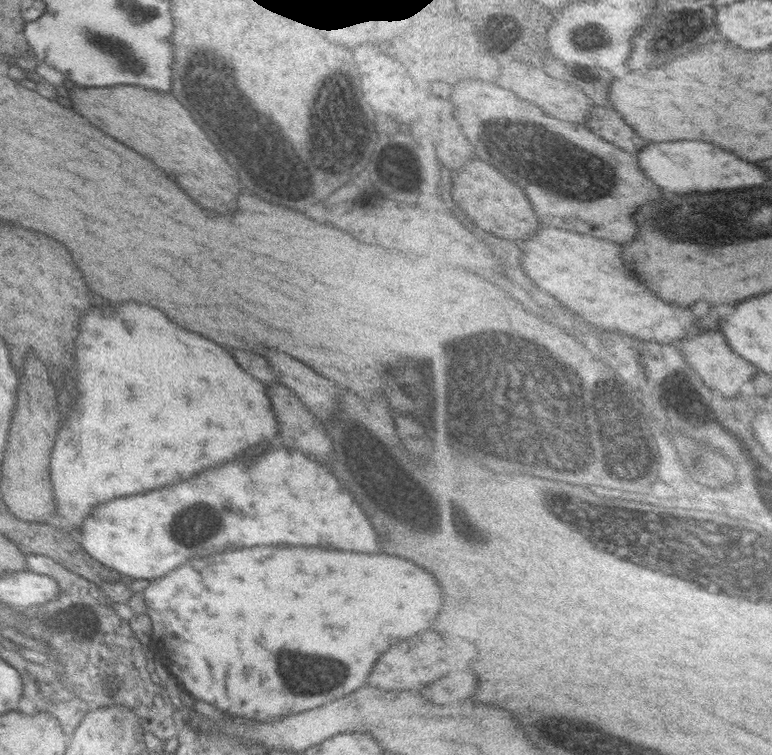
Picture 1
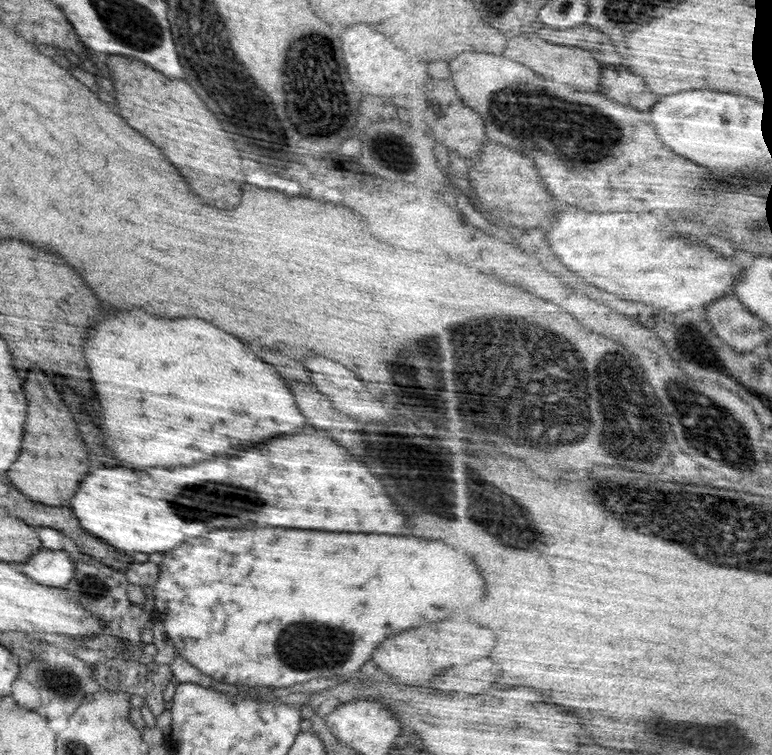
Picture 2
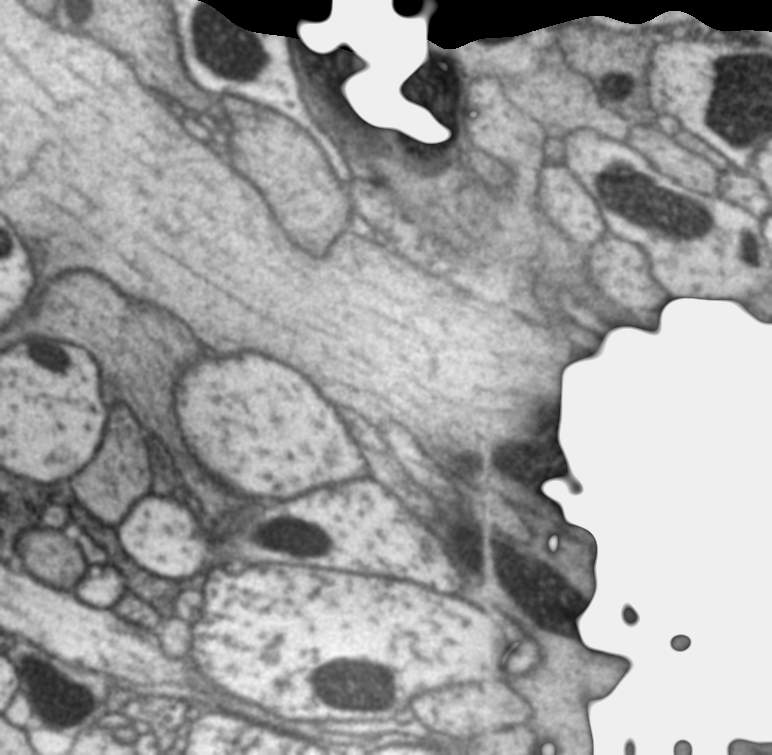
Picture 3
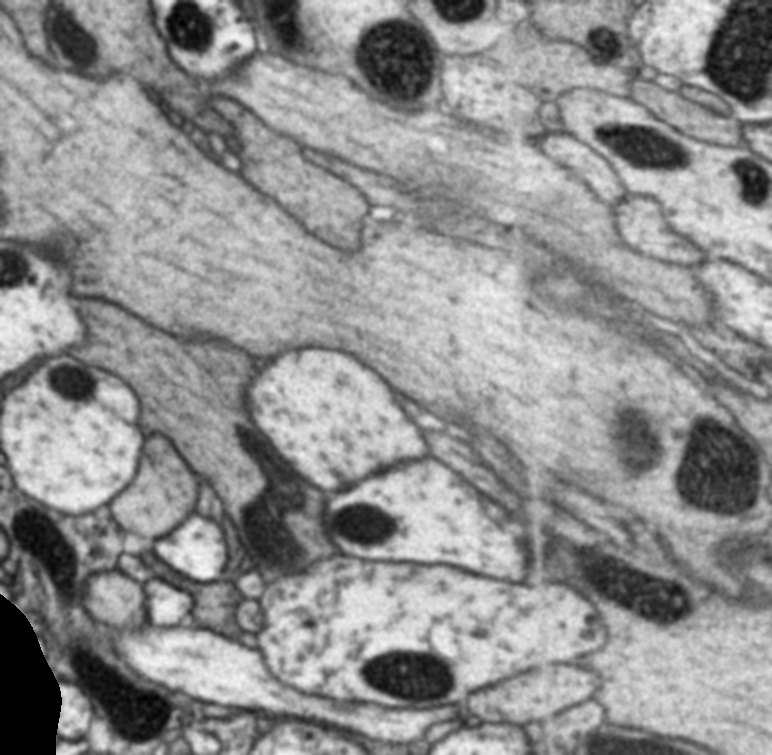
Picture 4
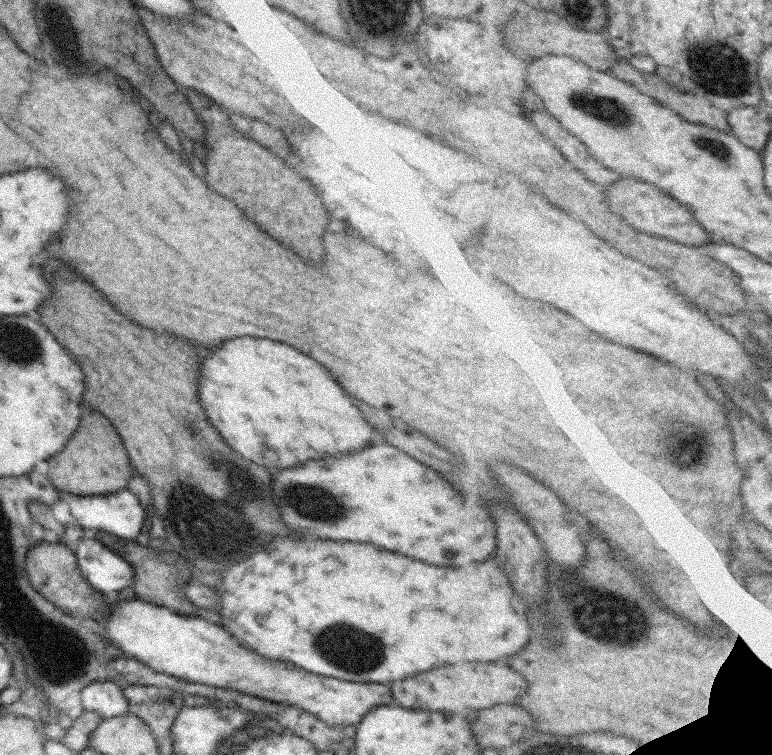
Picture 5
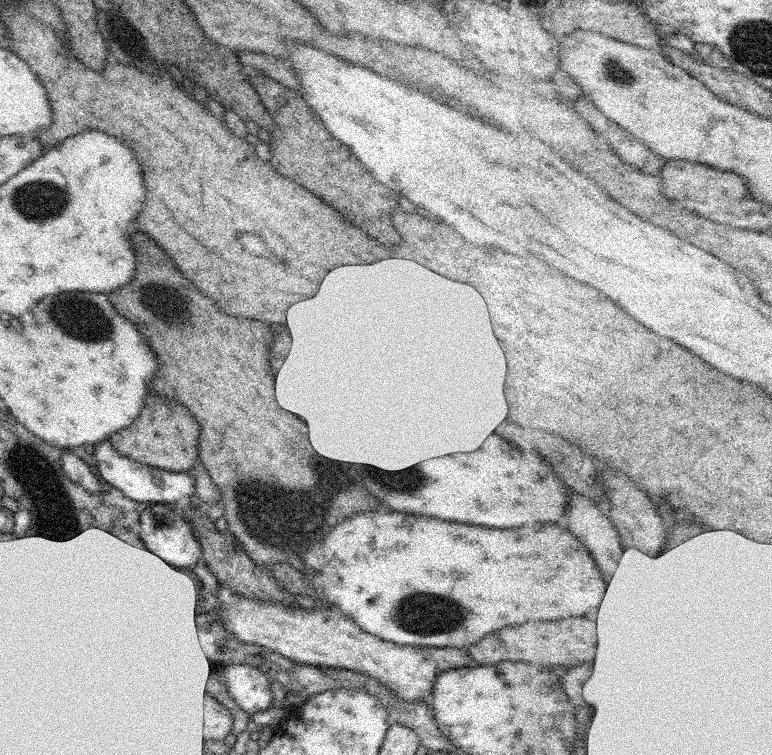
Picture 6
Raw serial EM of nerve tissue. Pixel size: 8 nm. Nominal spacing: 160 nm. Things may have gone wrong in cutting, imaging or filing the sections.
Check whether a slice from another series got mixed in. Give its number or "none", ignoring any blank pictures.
none

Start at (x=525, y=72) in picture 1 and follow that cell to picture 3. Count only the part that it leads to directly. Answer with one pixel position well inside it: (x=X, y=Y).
(x=690, y=168)

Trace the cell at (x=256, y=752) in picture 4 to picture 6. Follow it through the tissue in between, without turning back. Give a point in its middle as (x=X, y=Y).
(x=248, y=687)

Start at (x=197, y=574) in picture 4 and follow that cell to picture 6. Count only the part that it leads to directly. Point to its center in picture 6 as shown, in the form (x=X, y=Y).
(x=138, y=482)

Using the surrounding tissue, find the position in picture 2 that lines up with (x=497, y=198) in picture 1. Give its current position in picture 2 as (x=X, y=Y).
(x=494, y=177)

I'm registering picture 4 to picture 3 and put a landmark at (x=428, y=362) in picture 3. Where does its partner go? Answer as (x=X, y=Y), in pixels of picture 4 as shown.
(x=455, y=315)

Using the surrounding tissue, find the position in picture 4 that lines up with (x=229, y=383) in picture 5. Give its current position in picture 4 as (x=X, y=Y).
(x=301, y=405)

